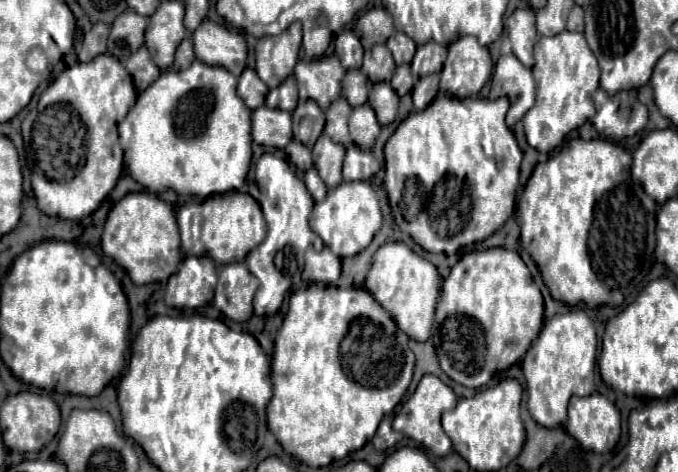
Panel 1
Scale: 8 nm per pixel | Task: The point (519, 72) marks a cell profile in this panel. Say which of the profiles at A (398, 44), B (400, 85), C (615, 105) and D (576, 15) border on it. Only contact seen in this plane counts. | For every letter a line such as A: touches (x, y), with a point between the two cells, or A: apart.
A: apart
B: apart
C: apart
D: apart

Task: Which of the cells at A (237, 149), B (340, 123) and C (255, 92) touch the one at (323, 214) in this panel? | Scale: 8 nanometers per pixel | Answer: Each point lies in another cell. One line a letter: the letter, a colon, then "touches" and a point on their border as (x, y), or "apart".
A: apart
B: apart
C: apart

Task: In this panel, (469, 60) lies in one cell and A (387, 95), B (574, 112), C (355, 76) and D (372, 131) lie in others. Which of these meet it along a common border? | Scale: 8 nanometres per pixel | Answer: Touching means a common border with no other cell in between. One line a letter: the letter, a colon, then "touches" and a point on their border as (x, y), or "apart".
A: apart
B: apart
C: apart
D: apart

